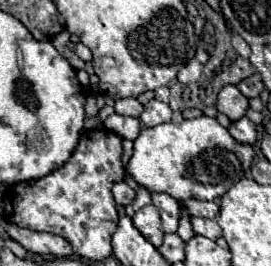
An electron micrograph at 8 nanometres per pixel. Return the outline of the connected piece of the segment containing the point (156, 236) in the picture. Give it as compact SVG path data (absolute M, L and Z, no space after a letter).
M144 205L140 211L136 211L132 215L132 223L154 247L162 245L164 231L162 231L162 223L158 219L158 209L154 205Z

